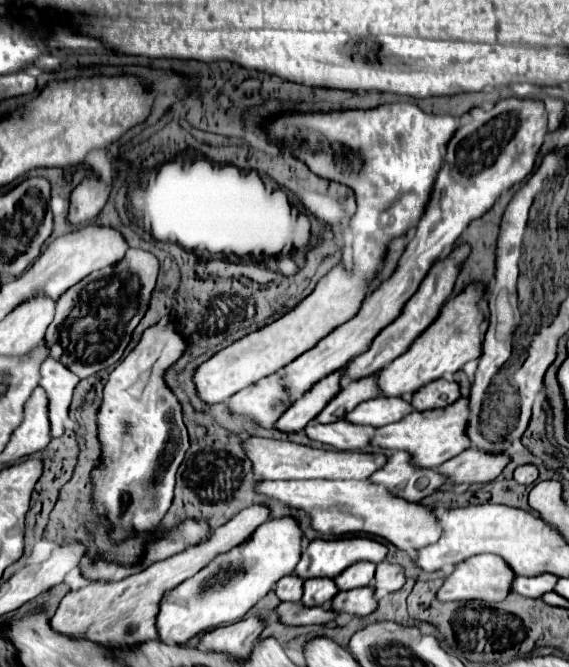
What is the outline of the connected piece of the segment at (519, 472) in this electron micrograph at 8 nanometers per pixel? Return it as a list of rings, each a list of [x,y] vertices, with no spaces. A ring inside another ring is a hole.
[[[521,465],[515,469],[515,481],[521,485],[531,485],[539,477],[539,469],[535,465]]]

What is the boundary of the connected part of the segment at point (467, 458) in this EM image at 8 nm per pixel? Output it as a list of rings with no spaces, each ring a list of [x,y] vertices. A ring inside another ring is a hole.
[[[473,447],[439,465],[439,473],[443,473],[451,483],[459,485],[489,483],[509,465],[509,461],[509,453],[485,453]]]

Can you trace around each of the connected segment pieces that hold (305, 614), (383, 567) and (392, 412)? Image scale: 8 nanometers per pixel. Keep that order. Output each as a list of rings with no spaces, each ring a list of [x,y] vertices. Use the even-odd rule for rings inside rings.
[[[301,601],[299,603],[281,603],[277,607],[277,613],[279,613],[279,619],[281,623],[285,625],[323,625],[323,623],[329,623],[337,617],[337,613],[333,609],[329,609],[327,605],[319,605],[319,607],[305,607]]]
[[[381,561],[377,563],[377,571],[375,571],[375,579],[373,579],[373,587],[377,597],[385,597],[387,593],[393,593],[397,589],[401,589],[405,585],[405,575],[403,575],[403,567],[395,565],[391,561]]]
[[[377,397],[357,405],[353,411],[345,415],[345,419],[359,425],[383,427],[389,423],[401,421],[411,411],[413,411],[413,405],[407,403],[403,397]]]

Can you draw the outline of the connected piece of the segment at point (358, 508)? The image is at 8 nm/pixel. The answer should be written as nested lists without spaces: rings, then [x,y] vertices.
[[[261,481],[257,485],[257,493],[279,499],[285,505],[305,509],[311,515],[313,529],[331,537],[367,533],[391,541],[397,549],[417,551],[435,543],[443,531],[433,509],[395,497],[385,485],[375,485],[371,481]]]

